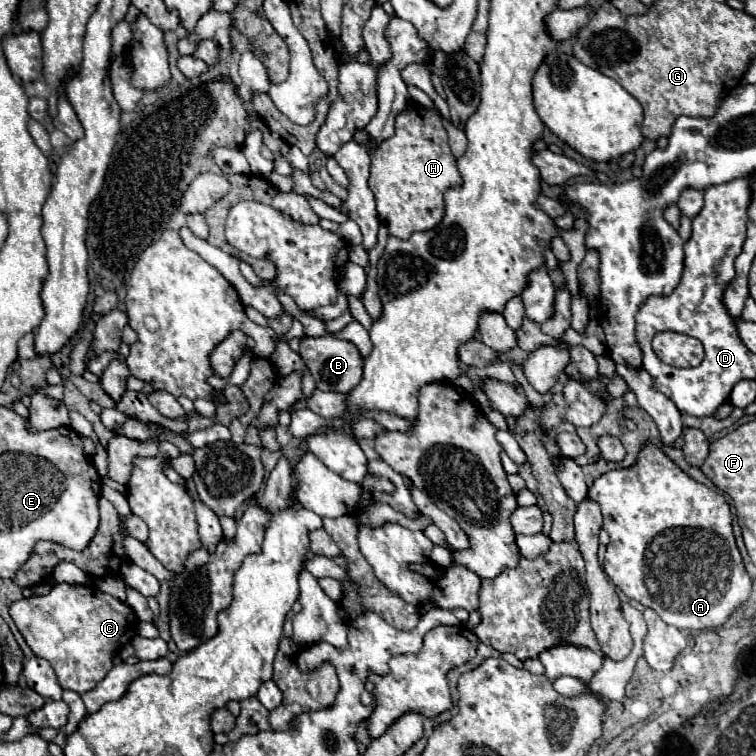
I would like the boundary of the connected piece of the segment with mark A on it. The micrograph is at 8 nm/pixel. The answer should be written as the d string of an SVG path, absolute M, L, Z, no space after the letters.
M655 445L643 447L635 467L601 475L589 489L589 499L599 503L603 529L609 533L603 561L605 573L629 599L657 611L667 625L693 631L717 629L749 599L751 579L733 539L729 503L721 493L711 491L685 475Z

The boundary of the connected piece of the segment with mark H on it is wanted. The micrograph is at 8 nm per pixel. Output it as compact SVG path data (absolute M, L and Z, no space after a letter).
M409 103L407 111L399 113L397 123L395 123L395 135L387 141L383 141L381 145L375 145L375 149L371 151L371 177L369 177L369 185L371 191L375 193L375 201L377 201L377 213L379 219L387 225L389 233L399 237L399 239L409 239L411 233L415 231L427 231L433 229L441 223L445 207L443 207L443 193L449 187L457 187L461 185L461 175L457 171L457 163L455 157L449 149L449 141L447 141L447 131L441 123L441 117L435 111L423 109L417 103Z

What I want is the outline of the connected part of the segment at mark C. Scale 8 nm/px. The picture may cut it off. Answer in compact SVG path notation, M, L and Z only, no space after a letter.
M61 583L61 585L55 585L49 595L27 597L27 599L15 601L9 607L11 619L15 621L17 629L25 637L31 651L37 657L47 659L53 665L57 679L59 679L63 689L77 691L79 695L91 691L109 673L109 669L113 667L113 657L121 651L123 645L131 643L131 639L137 635L137 625L139 625L139 619L135 617L135 613L125 603L121 603L115 597L105 595L97 589L93 589L93 591L95 593L89 595L89 587Z

